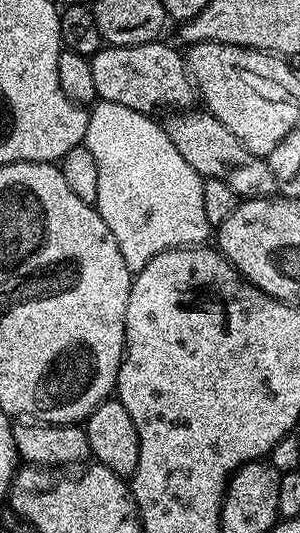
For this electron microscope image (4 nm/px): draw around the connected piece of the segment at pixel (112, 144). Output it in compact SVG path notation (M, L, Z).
M98 102L89 111L89 124L83 144L91 157L95 157L95 165L99 169L96 209L107 229L111 229L119 245L119 253L123 253L123 261L127 261L129 270L134 273L141 271L143 265L147 265L147 261L153 257L159 257L159 253L176 247L196 247L204 244L208 240L205 238L211 235L211 225L203 210L205 179L198 171L191 169L183 157L179 157L179 149L175 149L164 126L153 119L156 118L144 111L127 109L127 105Z

